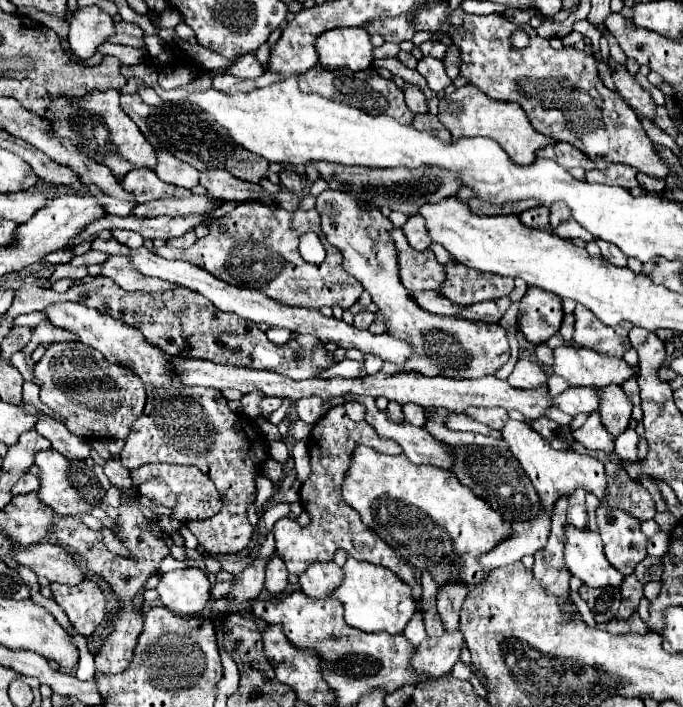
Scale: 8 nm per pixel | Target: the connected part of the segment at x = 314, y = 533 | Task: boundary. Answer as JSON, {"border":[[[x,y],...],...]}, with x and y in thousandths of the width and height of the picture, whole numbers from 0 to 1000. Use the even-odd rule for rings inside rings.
{"border":[[[501,574],[483,577],[480,586],[474,586],[460,600],[460,608],[451,622],[457,668],[454,668],[454,676],[439,690],[439,713],[451,724],[454,741],[442,745],[433,736],[423,731],[407,736],[400,744],[404,781],[413,786],[422,809],[439,812],[442,806],[448,806],[448,801],[454,795],[483,795],[486,784],[492,778],[507,778],[521,792],[536,792],[536,795],[571,803],[577,812],[583,812],[583,818],[589,823],[594,823],[600,829],[606,849],[615,849],[618,829],[609,820],[603,803],[594,795],[589,795],[559,761],[553,761],[542,747],[536,747],[530,741],[530,736],[518,719],[512,719],[501,710],[498,685],[512,659],[512,642],[518,639],[518,634],[524,628],[536,628],[536,631],[542,631],[553,639],[565,639],[565,642],[589,639],[589,636],[583,636],[583,631],[577,631],[577,625],[556,625],[556,620],[548,614],[548,608],[545,608],[545,603],[539,603],[539,597],[533,597],[533,594],[515,597],[507,588]]]}

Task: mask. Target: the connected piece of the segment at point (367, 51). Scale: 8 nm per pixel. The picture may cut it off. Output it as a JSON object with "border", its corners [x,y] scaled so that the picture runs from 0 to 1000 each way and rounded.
{"border":[[[533,40],[480,42],[460,65],[466,65],[466,91],[471,96],[512,96],[527,102],[542,96],[548,85],[548,65]]]}

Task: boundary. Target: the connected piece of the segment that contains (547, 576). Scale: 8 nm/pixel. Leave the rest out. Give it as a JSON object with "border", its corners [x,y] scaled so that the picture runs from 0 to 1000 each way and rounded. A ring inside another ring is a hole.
{"border":[[[829,702],[817,704],[808,721],[808,750],[802,769],[794,778],[788,778],[788,784],[782,784],[785,798],[779,803],[788,823],[794,823],[794,829],[805,835],[805,840],[823,846],[823,857],[832,857],[832,851],[837,851],[837,846],[832,846],[835,809],[823,795],[823,744],[829,741],[829,719],[832,719],[832,704]]]}

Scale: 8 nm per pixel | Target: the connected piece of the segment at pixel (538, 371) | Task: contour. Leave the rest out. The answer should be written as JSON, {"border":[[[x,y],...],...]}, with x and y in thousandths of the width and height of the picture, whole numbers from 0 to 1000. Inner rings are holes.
{"border":[[[770,506],[758,509],[753,518],[753,526],[744,532],[747,546],[764,549],[764,552],[782,552],[802,540],[802,532],[794,526],[794,521],[785,512],[776,512]]]}

